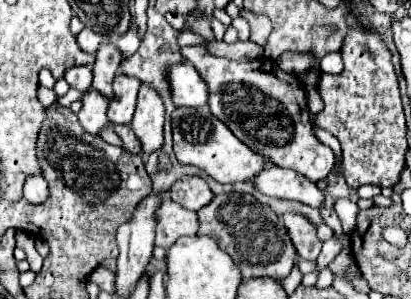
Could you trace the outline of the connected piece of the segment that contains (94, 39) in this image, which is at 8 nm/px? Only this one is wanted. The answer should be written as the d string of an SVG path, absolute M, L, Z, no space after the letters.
M83 29L83 31L77 35L77 45L79 45L85 53L95 53L95 51L97 51L97 45L99 45L99 43L105 43L105 41L109 41L109 37L99 35L99 33L91 33L89 29Z

